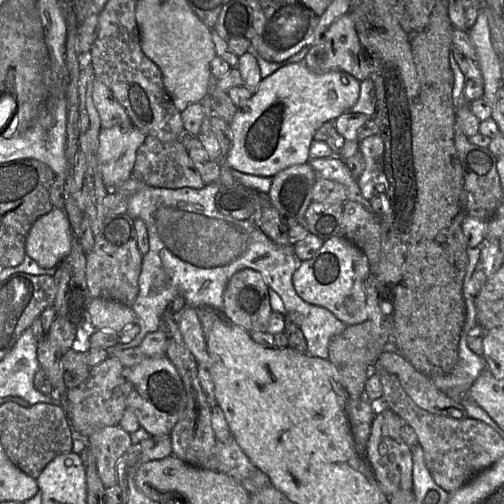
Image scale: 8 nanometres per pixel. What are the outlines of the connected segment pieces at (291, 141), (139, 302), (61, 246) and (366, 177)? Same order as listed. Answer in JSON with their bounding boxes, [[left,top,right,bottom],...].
[[227,61,360,177],[108,176,347,360],[26,208,71,268],[358,134,388,200]]

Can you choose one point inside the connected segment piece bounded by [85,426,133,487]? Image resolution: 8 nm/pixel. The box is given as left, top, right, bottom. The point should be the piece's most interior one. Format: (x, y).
(109, 444)

